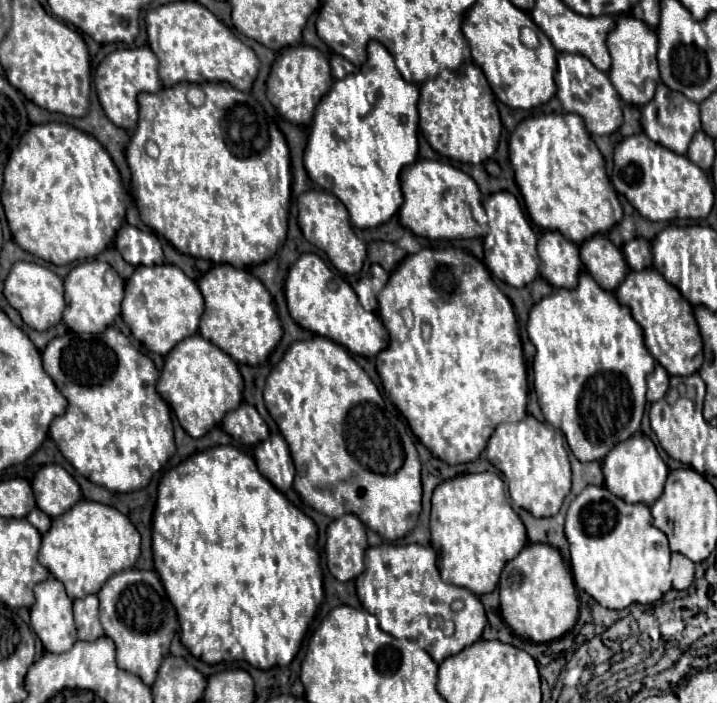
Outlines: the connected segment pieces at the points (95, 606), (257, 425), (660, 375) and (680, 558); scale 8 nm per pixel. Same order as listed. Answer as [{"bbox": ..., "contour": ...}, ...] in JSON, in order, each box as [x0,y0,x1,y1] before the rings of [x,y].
[{"bbox":[73,594,103,640],"contour":[[[95,594],[73,600],[75,626],[79,632],[79,640],[97,640],[103,636],[103,626],[99,622],[99,600]]]},{"bbox":[221,404,269,446],"contour":[[[241,404],[237,410],[229,412],[221,426],[227,434],[247,446],[253,446],[269,436],[269,428],[253,404]]]},{"bbox":[647,364,669,402],"contour":[[[655,364],[655,370],[647,376],[647,400],[649,402],[661,400],[667,388],[669,388],[669,374],[665,372],[665,368],[661,368],[661,364]]]},{"bbox":[671,552,695,590],"contour":[[[673,552],[671,554],[671,576],[673,576],[673,588],[675,590],[685,590],[693,584],[695,576],[695,564],[687,556]]]}]

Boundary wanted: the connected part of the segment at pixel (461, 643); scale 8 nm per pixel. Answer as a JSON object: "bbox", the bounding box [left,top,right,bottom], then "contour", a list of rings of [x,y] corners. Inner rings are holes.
{"bbox":[355,544,487,664],"contour":[[[409,544],[409,546],[367,548],[365,572],[357,576],[355,586],[363,608],[369,612],[367,634],[363,642],[367,654],[395,654],[395,649],[399,654],[399,640],[412,638],[411,642],[415,642],[417,646],[419,642],[421,644],[419,648],[425,648],[425,652],[429,652],[431,658],[437,664],[441,664],[447,656],[453,656],[461,652],[461,648],[477,642],[483,634],[483,628],[487,626],[485,608],[479,602],[479,598],[467,588],[453,586],[441,580],[439,568],[437,568],[437,552],[431,550],[429,546]],[[453,600],[463,600],[465,608],[461,612],[453,612],[451,610]],[[437,614],[455,622],[453,636],[437,634],[437,630],[431,630],[431,620]]]}

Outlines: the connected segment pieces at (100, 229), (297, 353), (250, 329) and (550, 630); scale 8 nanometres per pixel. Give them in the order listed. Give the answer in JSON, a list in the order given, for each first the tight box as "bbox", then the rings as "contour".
[{"bbox":[1,122,125,264],"contour":[[[49,122],[31,128],[5,164],[1,202],[13,240],[51,264],[97,256],[125,220],[125,192],[107,150],[89,134]]]},{"bbox":[263,336,421,540],"contour":[[[325,336],[293,342],[267,376],[263,398],[289,444],[297,470],[293,486],[307,504],[329,518],[341,518],[351,512],[387,540],[397,540],[415,526],[421,512],[421,462],[417,448],[407,434],[407,426],[387,412],[377,386],[341,344]]]},{"bbox":[199,264,281,366],"contour":[[[215,264],[199,282],[205,298],[205,312],[201,316],[199,334],[229,352],[235,362],[257,366],[267,360],[277,342],[281,340],[281,322],[273,308],[273,298],[263,282],[249,270],[233,268],[231,264]]]},{"bbox":[499,544,579,642],"contour":[[[527,544],[509,564],[505,564],[499,580],[501,616],[507,626],[531,640],[551,642],[569,632],[579,616],[579,596],[571,570],[563,562],[557,548],[549,544]]]}]

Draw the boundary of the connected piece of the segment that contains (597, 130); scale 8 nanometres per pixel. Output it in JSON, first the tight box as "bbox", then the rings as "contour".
{"bbox":[555,52,623,136],"contour":[[[561,52],[557,58],[557,64],[559,64],[559,68],[557,68],[555,84],[557,84],[557,98],[563,106],[563,110],[579,114],[585,120],[585,126],[591,134],[605,136],[605,134],[615,132],[623,122],[623,114],[621,114],[621,100],[619,100],[615,88],[611,86],[609,76],[605,72],[601,72],[599,68],[595,68],[581,54]]]}

